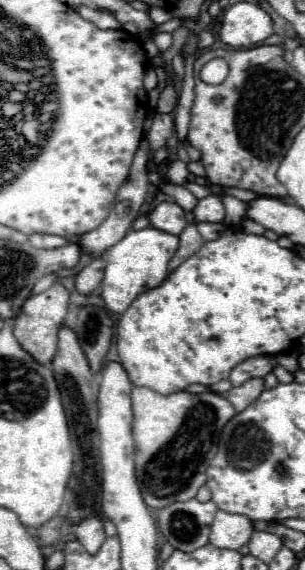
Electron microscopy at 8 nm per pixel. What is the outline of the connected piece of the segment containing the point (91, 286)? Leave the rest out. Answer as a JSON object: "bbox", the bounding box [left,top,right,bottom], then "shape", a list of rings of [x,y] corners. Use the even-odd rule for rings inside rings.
{"bbox":[75,257,105,295],"shape":[[[95,257],[87,267],[83,267],[75,275],[75,289],[83,295],[89,295],[91,291],[95,291],[103,279],[103,269],[105,269],[105,261],[101,257]]]}

